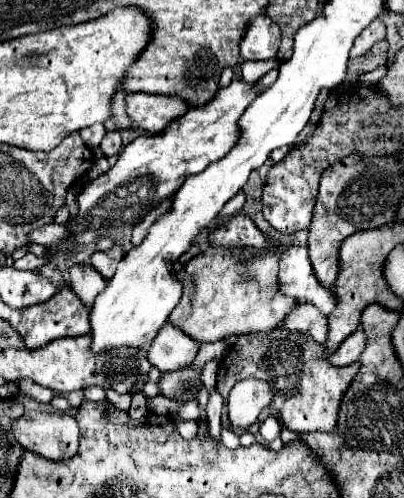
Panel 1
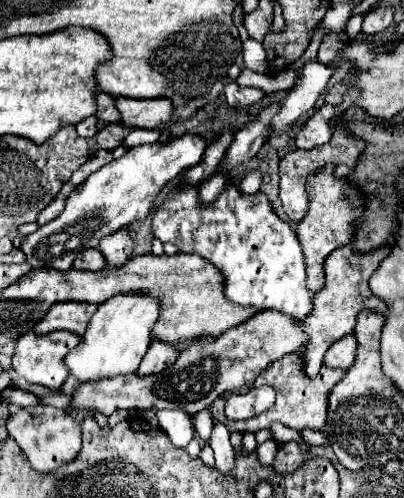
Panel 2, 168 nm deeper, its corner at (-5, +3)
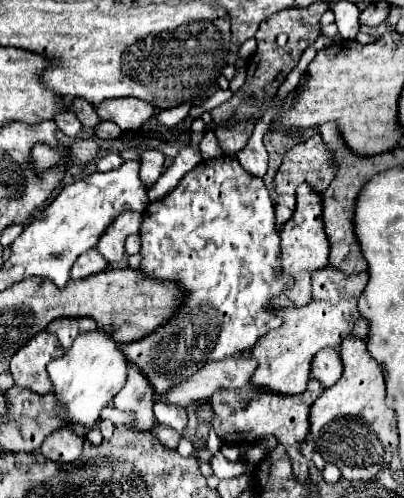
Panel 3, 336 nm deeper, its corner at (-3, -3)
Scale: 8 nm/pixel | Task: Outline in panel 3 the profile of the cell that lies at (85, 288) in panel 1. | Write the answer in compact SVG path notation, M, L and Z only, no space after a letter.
M94 249L94 251L86 251L86 255L80 255L72 267L72 279L82 279L94 273L100 273L102 269L106 269L108 263L106 259Z

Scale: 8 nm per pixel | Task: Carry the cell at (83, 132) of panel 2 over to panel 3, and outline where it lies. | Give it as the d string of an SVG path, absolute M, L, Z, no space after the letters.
M64 111L58 117L54 117L54 121L56 121L58 129L64 135L68 135L70 139L78 139L78 135L82 133L82 123L78 121L78 117L76 117L74 111Z

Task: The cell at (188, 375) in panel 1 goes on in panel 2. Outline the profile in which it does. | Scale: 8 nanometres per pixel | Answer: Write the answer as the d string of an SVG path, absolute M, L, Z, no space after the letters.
M280 311L256 313L248 321L228 329L216 339L204 339L188 345L176 363L158 375L138 377L136 373L126 377L104 379L96 383L82 383L74 389L70 409L80 415L102 413L110 417L114 411L136 411L136 409L180 409L188 415L196 415L204 407L212 405L220 395L228 391L238 391L244 385L252 385L256 377L272 361L300 351L308 341L306 333L296 325L294 317L288 317Z

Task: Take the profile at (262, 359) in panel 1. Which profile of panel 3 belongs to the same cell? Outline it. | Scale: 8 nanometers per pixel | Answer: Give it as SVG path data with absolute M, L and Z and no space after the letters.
M310 379L308 389L300 395L280 395L272 391L262 391L252 387L250 383L240 391L226 391L214 395L214 431L222 439L222 443L230 445L252 445L258 439L268 435L276 435L278 441L286 447L294 475L300 481L308 481L308 463L300 453L300 443L306 441L310 433L310 407L316 397L324 391L322 383Z

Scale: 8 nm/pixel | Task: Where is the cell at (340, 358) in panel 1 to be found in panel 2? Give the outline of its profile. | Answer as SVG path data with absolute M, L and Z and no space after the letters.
M346 335L340 341L336 341L324 355L324 365L326 367L336 367L336 369L348 369L354 363L356 357L356 337Z

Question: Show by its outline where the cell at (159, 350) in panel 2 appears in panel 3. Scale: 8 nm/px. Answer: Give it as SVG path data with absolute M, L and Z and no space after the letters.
M130 365L128 381L122 387L122 391L118 391L118 395L112 399L112 403L120 411L130 409L136 413L136 423L132 425L132 429L152 431L158 425L152 413L152 397L154 397L154 387L146 379L144 371L136 365Z

